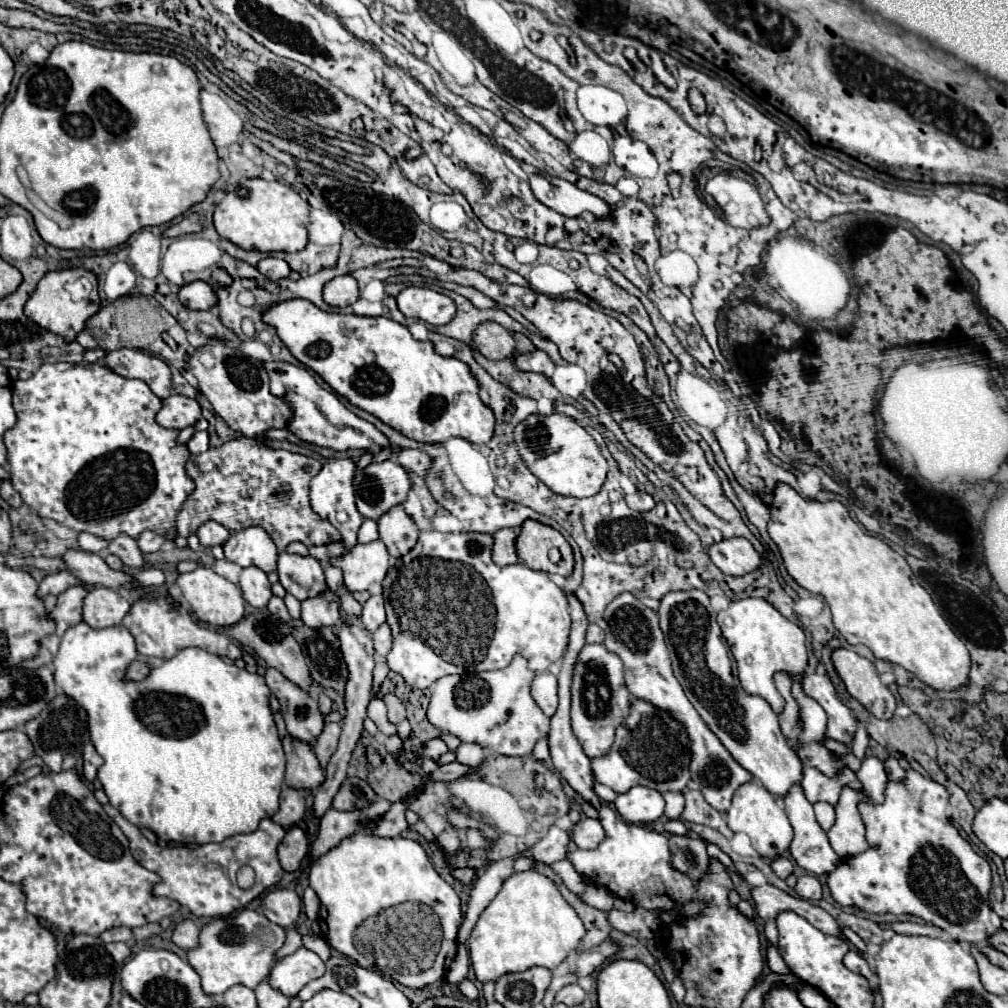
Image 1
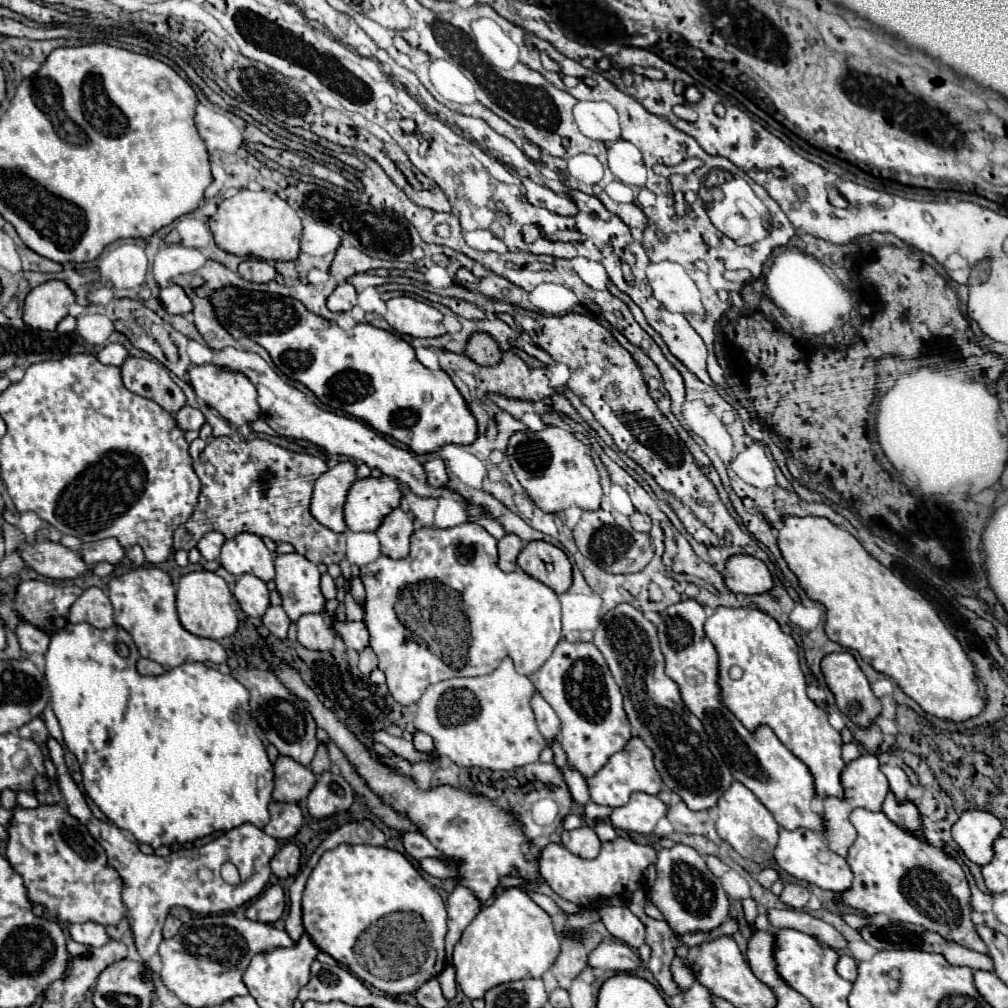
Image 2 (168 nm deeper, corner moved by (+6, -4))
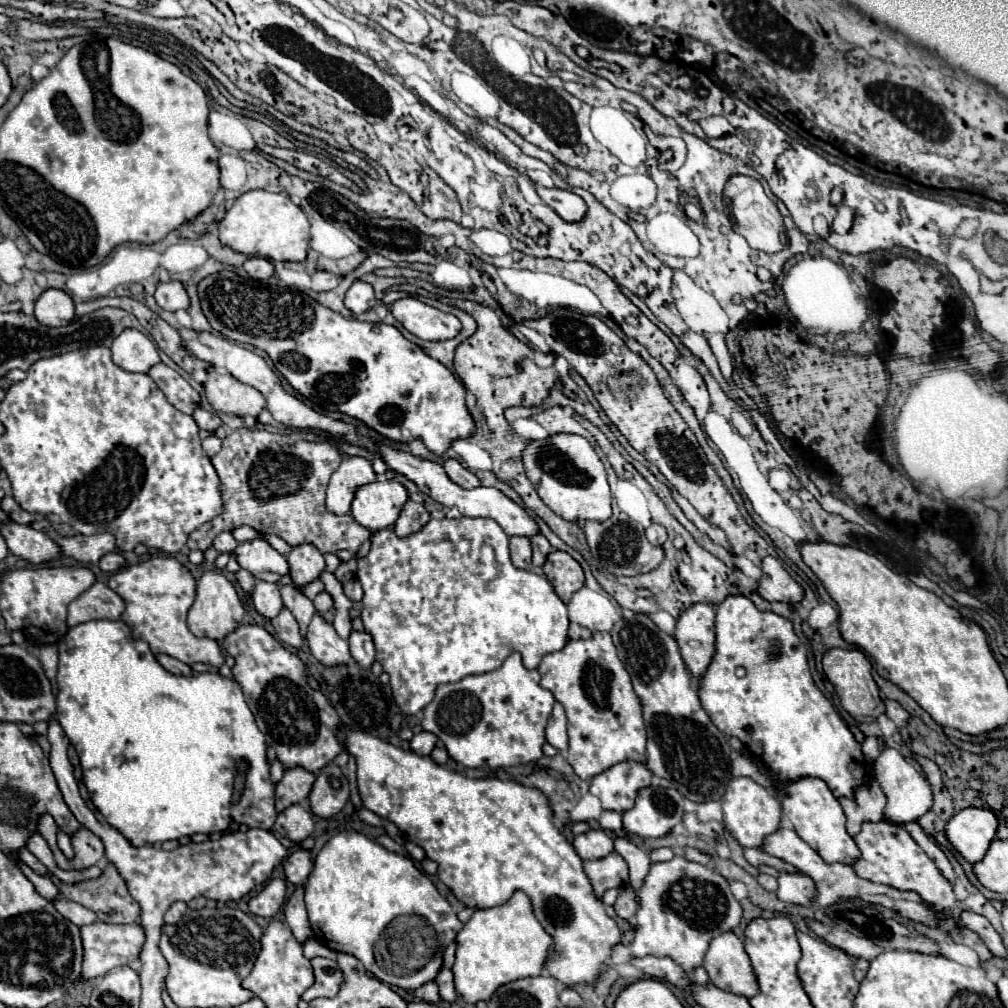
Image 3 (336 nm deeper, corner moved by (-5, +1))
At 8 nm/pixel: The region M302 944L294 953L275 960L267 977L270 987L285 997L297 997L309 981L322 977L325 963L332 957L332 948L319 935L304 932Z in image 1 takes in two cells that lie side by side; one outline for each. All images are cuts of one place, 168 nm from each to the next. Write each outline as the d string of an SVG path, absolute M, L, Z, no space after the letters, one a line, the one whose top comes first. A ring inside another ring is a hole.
M304 932L302 937L302 944L306 949L310 949L318 954L318 956L326 963L332 957L331 947L326 943L326 940L321 936L314 935L310 932Z
M306 947L275 960L268 978L268 984L285 997L297 997L298 992L313 979L322 977L325 962Z

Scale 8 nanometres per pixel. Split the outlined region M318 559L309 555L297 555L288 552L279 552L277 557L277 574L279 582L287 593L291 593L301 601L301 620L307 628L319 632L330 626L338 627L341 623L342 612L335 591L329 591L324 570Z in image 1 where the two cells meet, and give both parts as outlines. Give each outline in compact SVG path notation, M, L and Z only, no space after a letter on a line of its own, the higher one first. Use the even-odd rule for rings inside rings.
M279 552L277 557L277 574L279 582L287 593L291 593L298 601L305 601L311 598L322 596L329 590L326 583L324 570L318 559L309 555L297 555L288 552Z
M327 591L322 596L302 601L301 620L307 628L319 632L330 626L338 627L342 612L335 591Z

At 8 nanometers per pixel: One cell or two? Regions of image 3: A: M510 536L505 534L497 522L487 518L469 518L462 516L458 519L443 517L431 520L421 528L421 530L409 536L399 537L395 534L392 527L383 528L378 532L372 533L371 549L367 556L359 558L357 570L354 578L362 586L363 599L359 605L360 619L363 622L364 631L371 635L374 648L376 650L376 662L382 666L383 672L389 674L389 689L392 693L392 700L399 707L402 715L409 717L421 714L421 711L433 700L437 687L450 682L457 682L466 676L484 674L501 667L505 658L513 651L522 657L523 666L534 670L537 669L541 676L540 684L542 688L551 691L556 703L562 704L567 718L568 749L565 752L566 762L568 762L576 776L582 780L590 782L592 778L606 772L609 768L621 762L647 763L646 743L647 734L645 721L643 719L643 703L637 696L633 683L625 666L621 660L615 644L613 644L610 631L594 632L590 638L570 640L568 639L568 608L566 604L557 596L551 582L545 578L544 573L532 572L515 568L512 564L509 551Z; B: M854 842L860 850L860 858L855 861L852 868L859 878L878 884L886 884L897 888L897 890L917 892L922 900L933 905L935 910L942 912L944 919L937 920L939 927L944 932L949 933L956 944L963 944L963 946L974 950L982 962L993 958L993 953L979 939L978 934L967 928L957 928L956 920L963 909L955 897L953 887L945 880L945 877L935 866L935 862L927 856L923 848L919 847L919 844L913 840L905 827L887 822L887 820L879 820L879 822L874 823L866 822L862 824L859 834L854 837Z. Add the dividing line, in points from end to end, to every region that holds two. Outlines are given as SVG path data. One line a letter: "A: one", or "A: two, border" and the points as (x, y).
A: two, border (568, 639), (559, 649), (548, 653), (540, 661), (537, 668)
B: one

